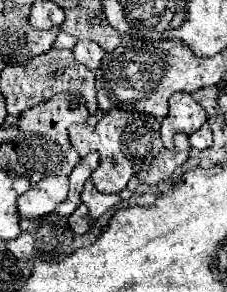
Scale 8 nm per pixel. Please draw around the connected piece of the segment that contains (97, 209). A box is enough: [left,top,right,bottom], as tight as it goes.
[81,180,121,220]

